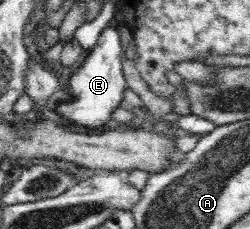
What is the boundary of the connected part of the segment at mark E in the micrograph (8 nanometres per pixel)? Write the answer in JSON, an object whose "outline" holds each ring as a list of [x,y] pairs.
{"outline":[[[109,21],[100,31],[96,45],[89,51],[83,64],[73,73],[68,82],[67,94],[69,99],[61,101],[57,108],[61,110],[61,116],[71,118],[75,124],[83,126],[103,126],[109,118],[109,112],[119,108],[123,100],[123,91],[126,88],[126,80],[122,71],[123,46],[121,46],[121,30],[117,25],[111,25]]]}

